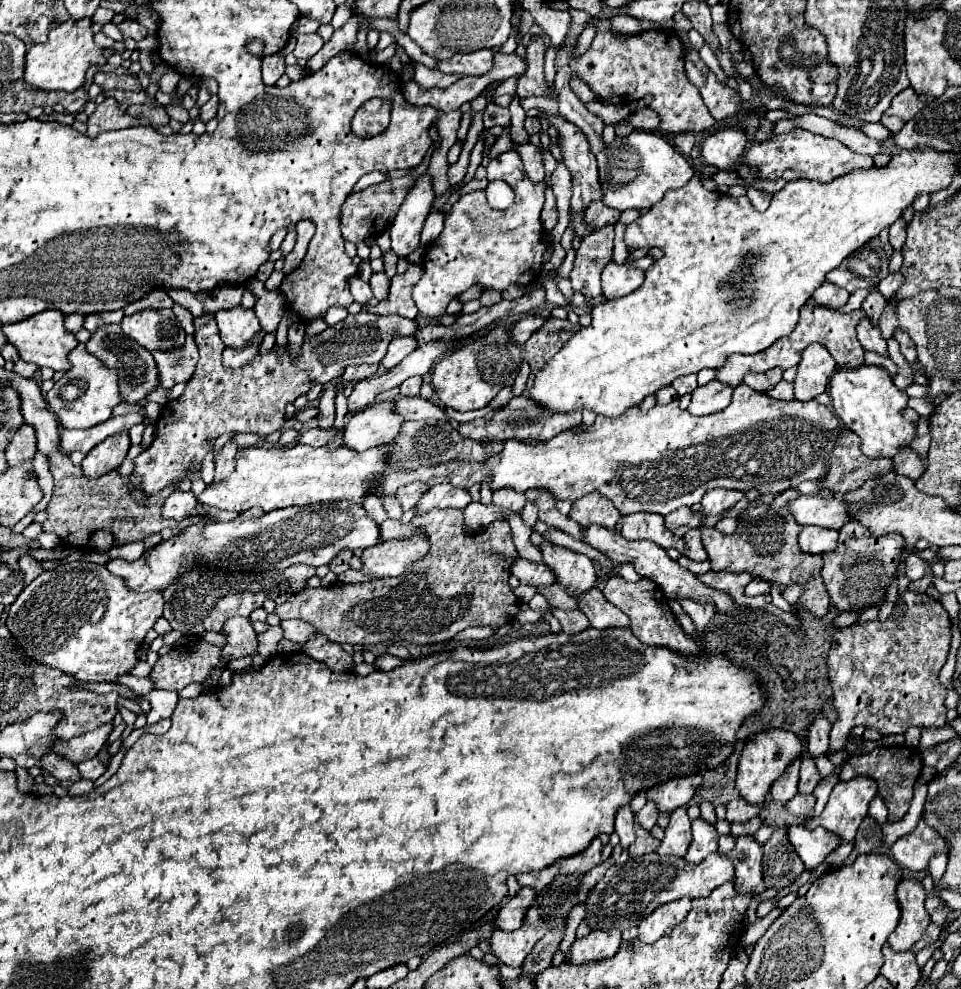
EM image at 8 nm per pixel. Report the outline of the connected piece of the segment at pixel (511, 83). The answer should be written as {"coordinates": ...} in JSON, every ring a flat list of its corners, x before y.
{"coordinates":[[524,73,518,74,502,82,501,85,498,86,498,88,494,92,494,95,492,95,492,100,495,100,497,97,505,94,509,94,512,96,516,95,517,78,519,79,523,75]]}

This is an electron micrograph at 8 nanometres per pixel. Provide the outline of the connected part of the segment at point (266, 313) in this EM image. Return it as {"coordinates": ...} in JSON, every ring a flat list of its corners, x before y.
{"coordinates":[[268,261,264,263,264,267,260,267,258,275,246,283,246,289,250,289,258,297,254,311,266,333,272,333,278,327,282,315,288,311,288,301,284,299,284,295,280,291,266,291,264,287,264,279,268,279,272,271,274,271,274,263]]}

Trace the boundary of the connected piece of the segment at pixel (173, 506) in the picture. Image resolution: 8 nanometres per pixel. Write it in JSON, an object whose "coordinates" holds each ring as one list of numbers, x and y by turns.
{"coordinates":[[174,491,162,505,162,517,182,521,192,513,196,505,198,501,192,491]]}

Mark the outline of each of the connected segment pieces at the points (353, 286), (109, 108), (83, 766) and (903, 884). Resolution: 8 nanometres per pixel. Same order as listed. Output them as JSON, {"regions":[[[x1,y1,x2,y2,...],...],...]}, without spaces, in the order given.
{"regions":[[[358,275,350,279,350,293,352,293,354,299,356,299,358,303,362,303,362,305,364,305,368,299,372,299,372,289,370,289,370,285,364,283]],[[108,97,104,99,96,111,90,115,88,119,88,137,96,137,102,131,110,131,110,129,128,129,128,127,136,127,136,125,150,125,148,119,136,119,130,117,126,111,122,111,118,107,118,101]],[[92,757,92,759,86,759,86,761,78,763,82,779,92,779,92,781,96,781,106,771,106,767,108,767,108,763,100,761,100,757]],[[902,879,896,885,896,899,900,903,900,921,888,943,894,951,908,951,926,931,930,915,924,909,926,891,916,879]]]}

